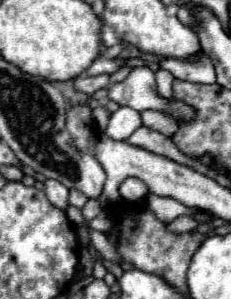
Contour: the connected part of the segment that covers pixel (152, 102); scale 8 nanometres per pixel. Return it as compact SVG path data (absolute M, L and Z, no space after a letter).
M147 66L133 68L123 82L113 84L109 88L109 98L119 106L129 106L137 112L159 110L169 112L177 120L191 120L195 116L195 110L191 106L177 100L165 100L157 94L155 74Z

